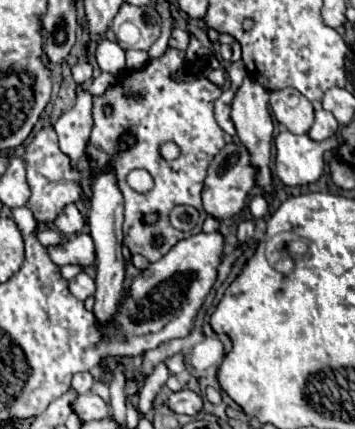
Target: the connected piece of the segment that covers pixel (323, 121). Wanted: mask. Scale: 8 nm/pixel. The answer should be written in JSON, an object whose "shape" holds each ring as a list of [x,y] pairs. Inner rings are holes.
{"shape":[[[319,110],[319,112],[315,112],[315,122],[313,122],[311,130],[309,130],[309,136],[315,142],[323,142],[327,138],[333,138],[337,134],[337,130],[339,130],[339,124],[331,116],[331,112]]]}

